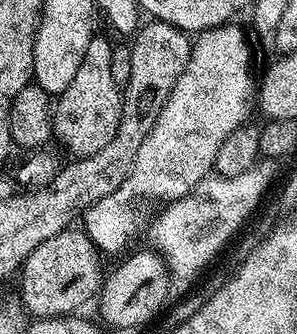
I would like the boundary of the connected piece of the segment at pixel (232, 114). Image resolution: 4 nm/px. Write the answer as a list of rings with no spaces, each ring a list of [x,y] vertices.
[[[226,23],[196,34],[189,50],[189,61],[185,64],[179,79],[169,90],[169,97],[159,111],[147,139],[143,139],[143,147],[139,147],[139,155],[133,160],[128,177],[111,195],[99,199],[84,210],[83,232],[92,241],[94,250],[102,254],[103,252],[124,254],[130,248],[128,245],[136,239],[137,228],[141,225],[141,209],[137,205],[129,205],[129,201],[168,203],[192,194],[199,182],[214,172],[219,147],[223,147],[223,139],[227,139],[231,131],[242,128],[249,107],[251,109],[254,103],[255,81],[254,78],[249,78],[249,41],[245,38],[244,31],[237,23]]]

